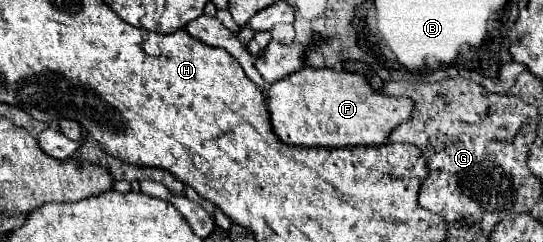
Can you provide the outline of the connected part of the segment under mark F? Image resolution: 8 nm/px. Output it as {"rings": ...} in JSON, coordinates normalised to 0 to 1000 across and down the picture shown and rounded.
{"rings":[[[558,277],[514,335],[492,384],[506,558],[529,599],[558,607],[669,607],[713,591],[716,550],[761,467],[753,401],[709,401],[669,310],[606,277]]]}

